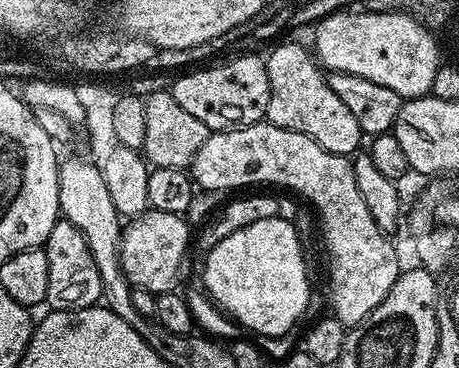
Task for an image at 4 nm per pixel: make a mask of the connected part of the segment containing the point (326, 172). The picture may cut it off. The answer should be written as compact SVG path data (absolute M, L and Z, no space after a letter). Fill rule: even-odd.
M265 120L252 124L251 126L239 126L233 130L216 130L211 132L204 140L204 144L200 144L200 152L196 152L193 162L188 167L189 173L192 175L195 183L199 187L202 186L206 190L234 190L230 192L238 192L243 188L254 188L257 182L263 182L263 187L274 188L270 186L283 186L286 190L295 190L302 198L307 198L314 205L314 210L318 213L318 222L322 225L322 242L326 245L326 258L330 261L330 306L332 316L336 320L340 320L340 324L344 327L358 326L372 312L372 308L376 308L376 304L380 304L380 300L384 300L384 296L388 296L388 292L392 292L392 284L396 284L400 273L400 265L398 266L398 254L394 251L394 246L390 243L391 239L379 228L376 220L372 220L372 215L368 213L368 207L364 205L364 199L360 197L360 188L356 188L356 172L354 171L353 161L347 155L337 154L336 152L328 152L328 148L320 148L320 144L316 144L316 140L312 140L308 136L304 136L304 132L292 132L288 128L280 128L276 124Z

